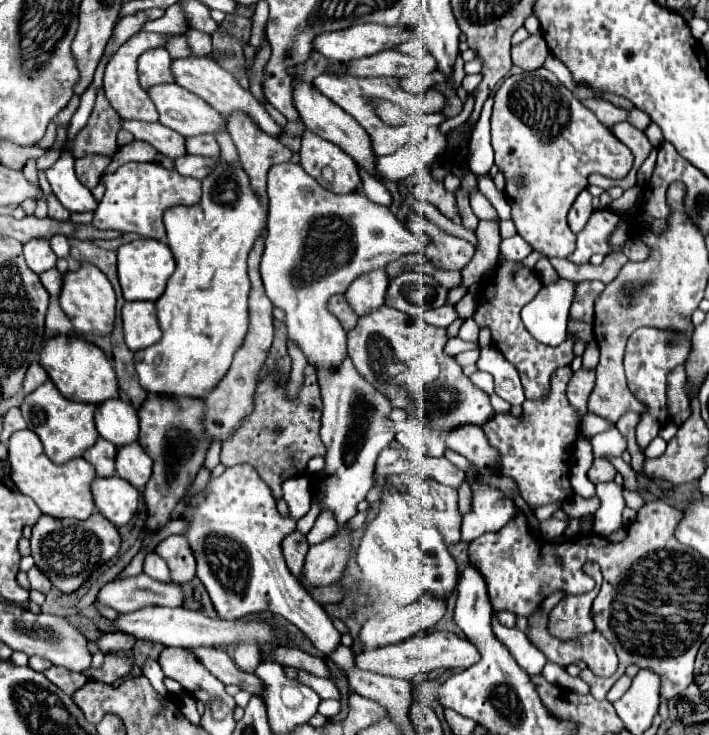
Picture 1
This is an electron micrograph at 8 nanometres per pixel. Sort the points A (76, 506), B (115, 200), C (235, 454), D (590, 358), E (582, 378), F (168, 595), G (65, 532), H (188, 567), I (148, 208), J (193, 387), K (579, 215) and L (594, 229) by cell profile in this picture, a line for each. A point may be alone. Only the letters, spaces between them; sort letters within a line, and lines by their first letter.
A
B I
C
D
E
F
G
H
J
K
L

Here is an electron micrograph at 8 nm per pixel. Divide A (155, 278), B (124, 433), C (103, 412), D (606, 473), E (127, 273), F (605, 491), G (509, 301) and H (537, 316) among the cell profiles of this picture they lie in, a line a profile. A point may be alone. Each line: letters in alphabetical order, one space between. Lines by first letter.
A E
B C
D
F
G
H

